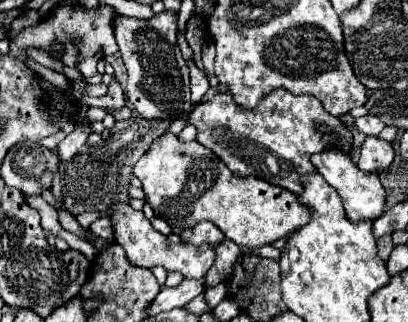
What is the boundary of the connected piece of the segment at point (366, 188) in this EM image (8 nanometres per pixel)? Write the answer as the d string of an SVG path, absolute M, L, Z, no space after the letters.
M324 150L320 154L312 156L312 164L318 168L318 172L324 176L324 180L336 188L336 192L340 194L344 208L346 208L346 216L350 222L358 224L362 220L374 222L378 216L382 216L384 212L384 204L386 204L386 190L380 184L378 174L370 174L370 172L362 172L350 154L342 152L342 150Z

